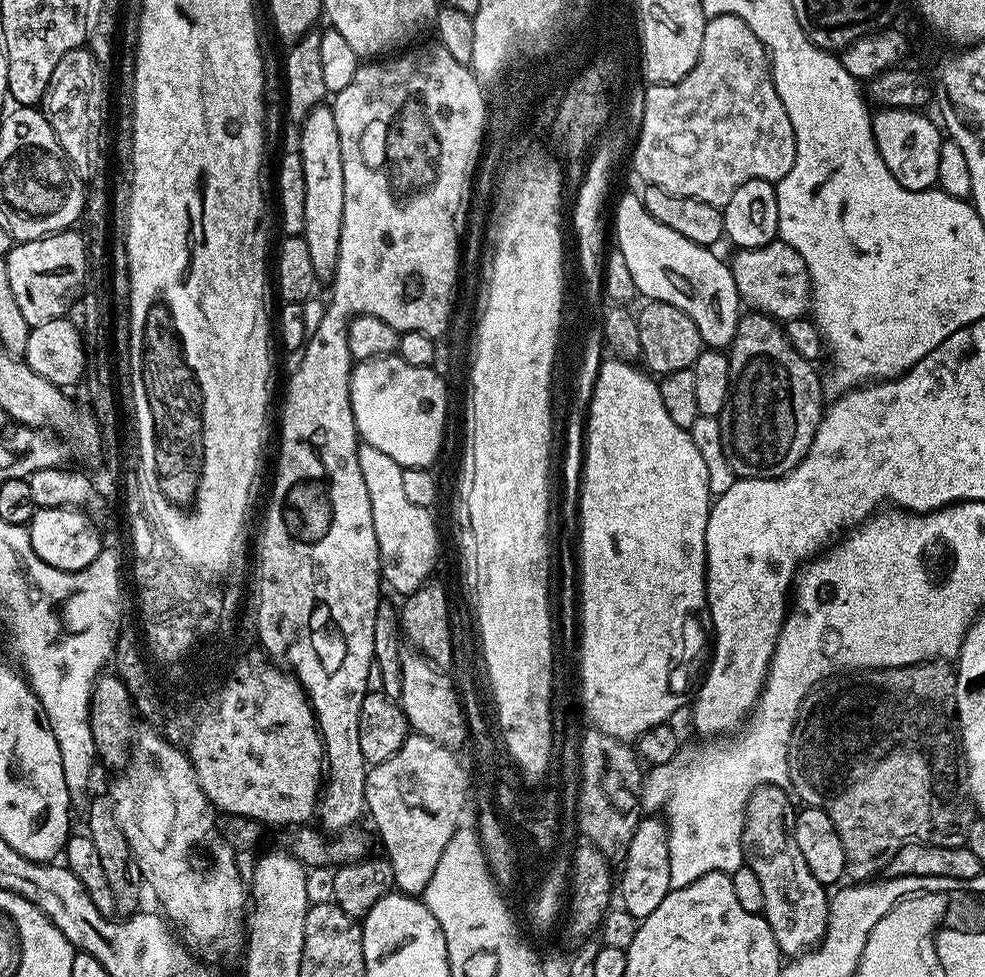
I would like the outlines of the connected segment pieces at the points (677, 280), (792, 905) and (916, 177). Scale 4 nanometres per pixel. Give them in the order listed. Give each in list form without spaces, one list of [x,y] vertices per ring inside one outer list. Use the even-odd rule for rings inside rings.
[[[639,195],[624,196],[616,204],[616,244],[615,247],[626,258],[626,267],[634,278],[637,293],[648,302],[666,302],[678,306],[682,314],[690,314],[690,322],[698,326],[698,334],[705,345],[712,350],[724,350],[729,347],[738,330],[738,322],[742,315],[742,301],[738,294],[738,286],[734,282],[734,274],[727,263],[724,264],[715,256],[711,247],[690,242],[690,238],[682,238],[670,226],[662,226],[646,210],[643,199]]]
[[[765,784],[753,796],[748,806],[748,821],[744,825],[744,859],[747,868],[754,870],[758,882],[762,885],[762,894],[766,898],[762,915],[770,922],[770,930],[774,930],[774,942],[778,942],[785,957],[803,958],[817,951],[825,941],[830,892],[826,885],[818,882],[818,878],[814,878],[814,874],[810,874],[810,866],[806,866],[806,858],[802,858],[802,850],[798,850],[796,833],[798,804],[795,804],[788,794],[785,789],[774,784]]]
[[[881,107],[872,118],[872,133],[890,174],[894,174],[906,190],[915,192],[937,187],[940,178],[938,164],[942,137],[935,122],[927,120],[924,115],[923,111],[911,108]]]

